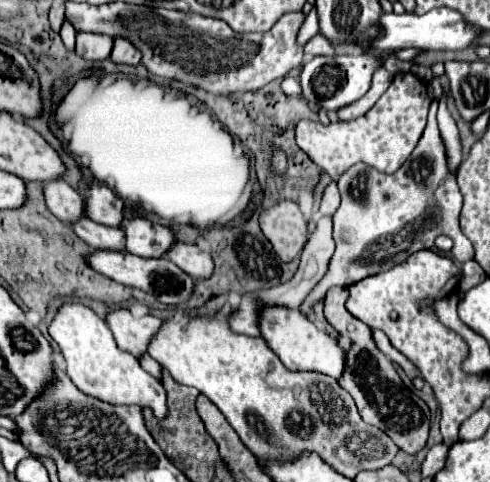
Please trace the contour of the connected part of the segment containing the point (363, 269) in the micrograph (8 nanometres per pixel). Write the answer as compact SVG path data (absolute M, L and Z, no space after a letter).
M431 103L423 139L395 173L385 175L365 163L357 163L339 177L337 187L341 193L341 207L333 215L333 239L337 249L323 279L299 305L301 313L311 311L317 301L323 301L327 289L335 285L349 287L369 275L401 263L409 253L431 249L437 235L449 235L453 239L451 253L459 263L473 257L473 245L459 227L463 197L455 175L447 171L435 113L437 103Z

